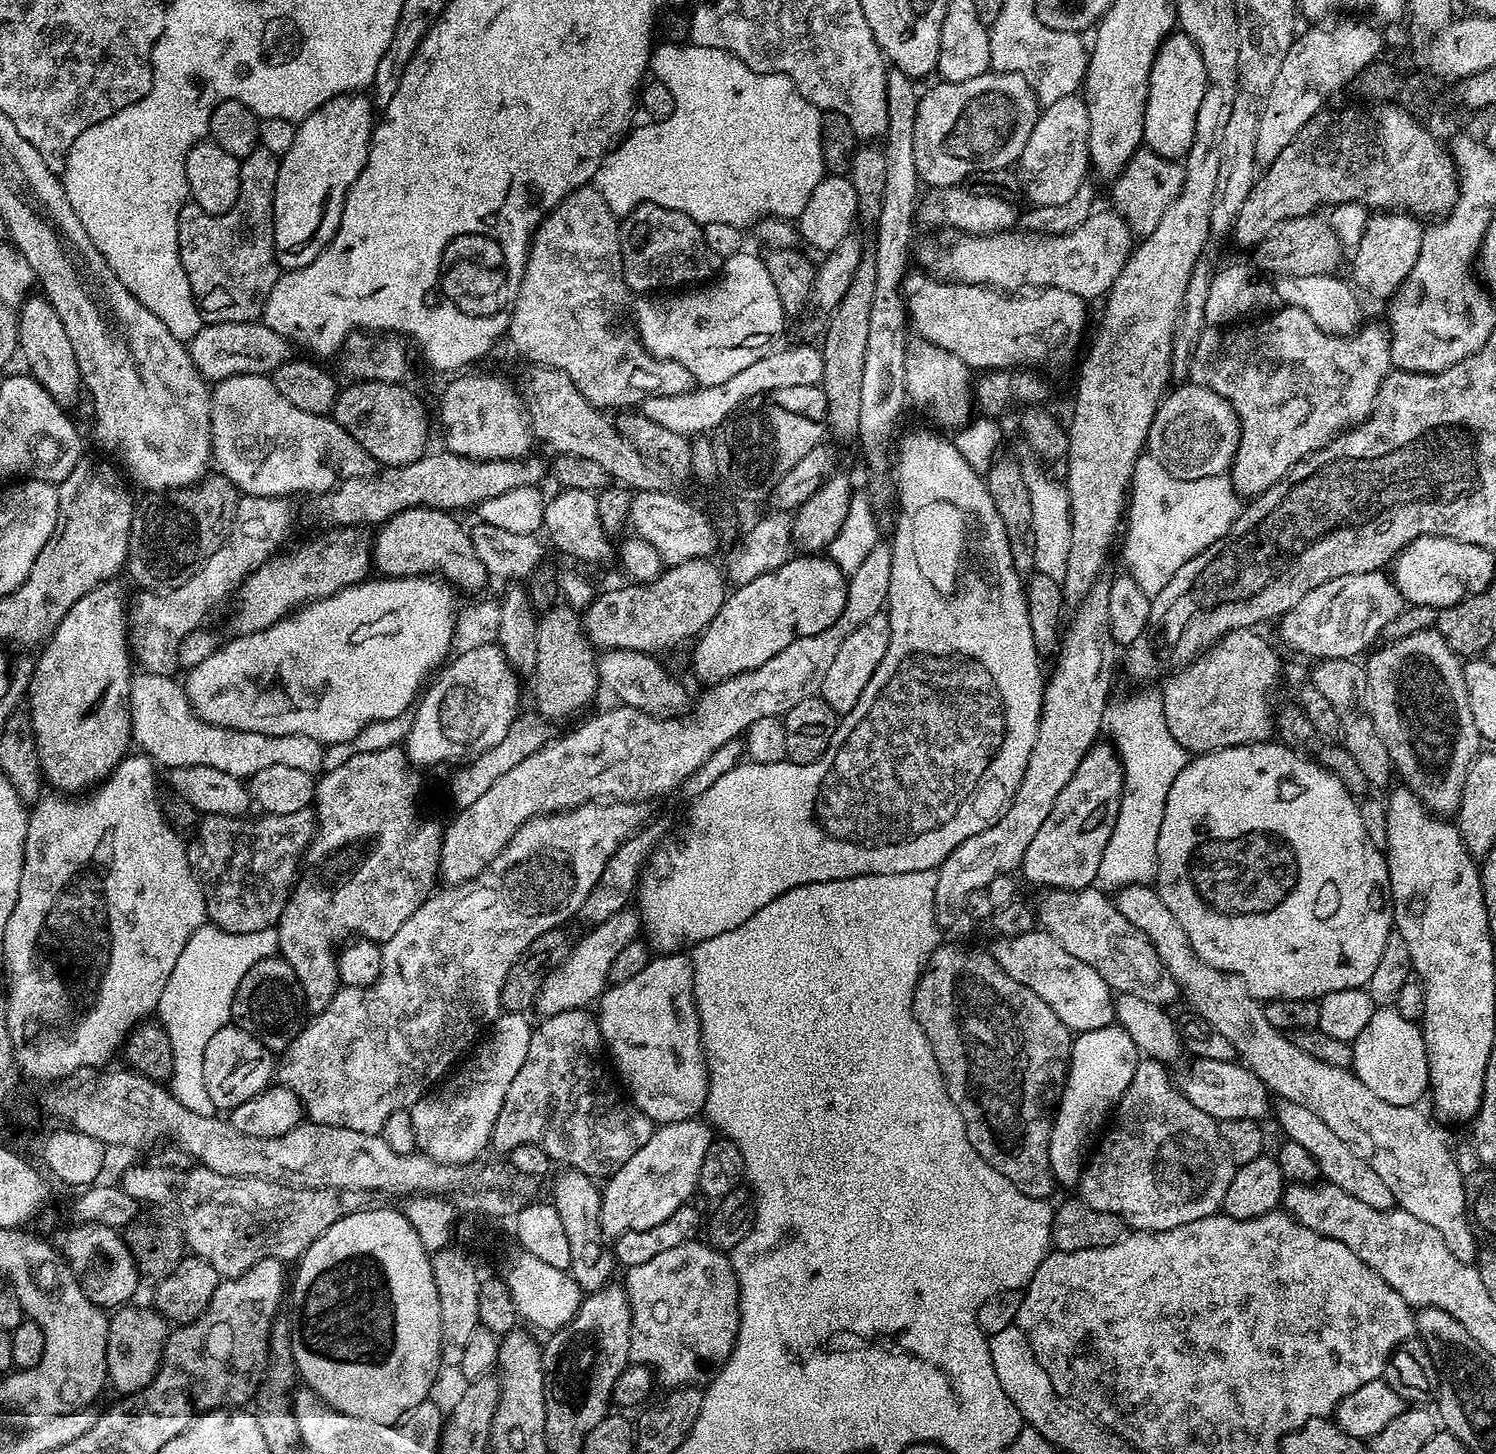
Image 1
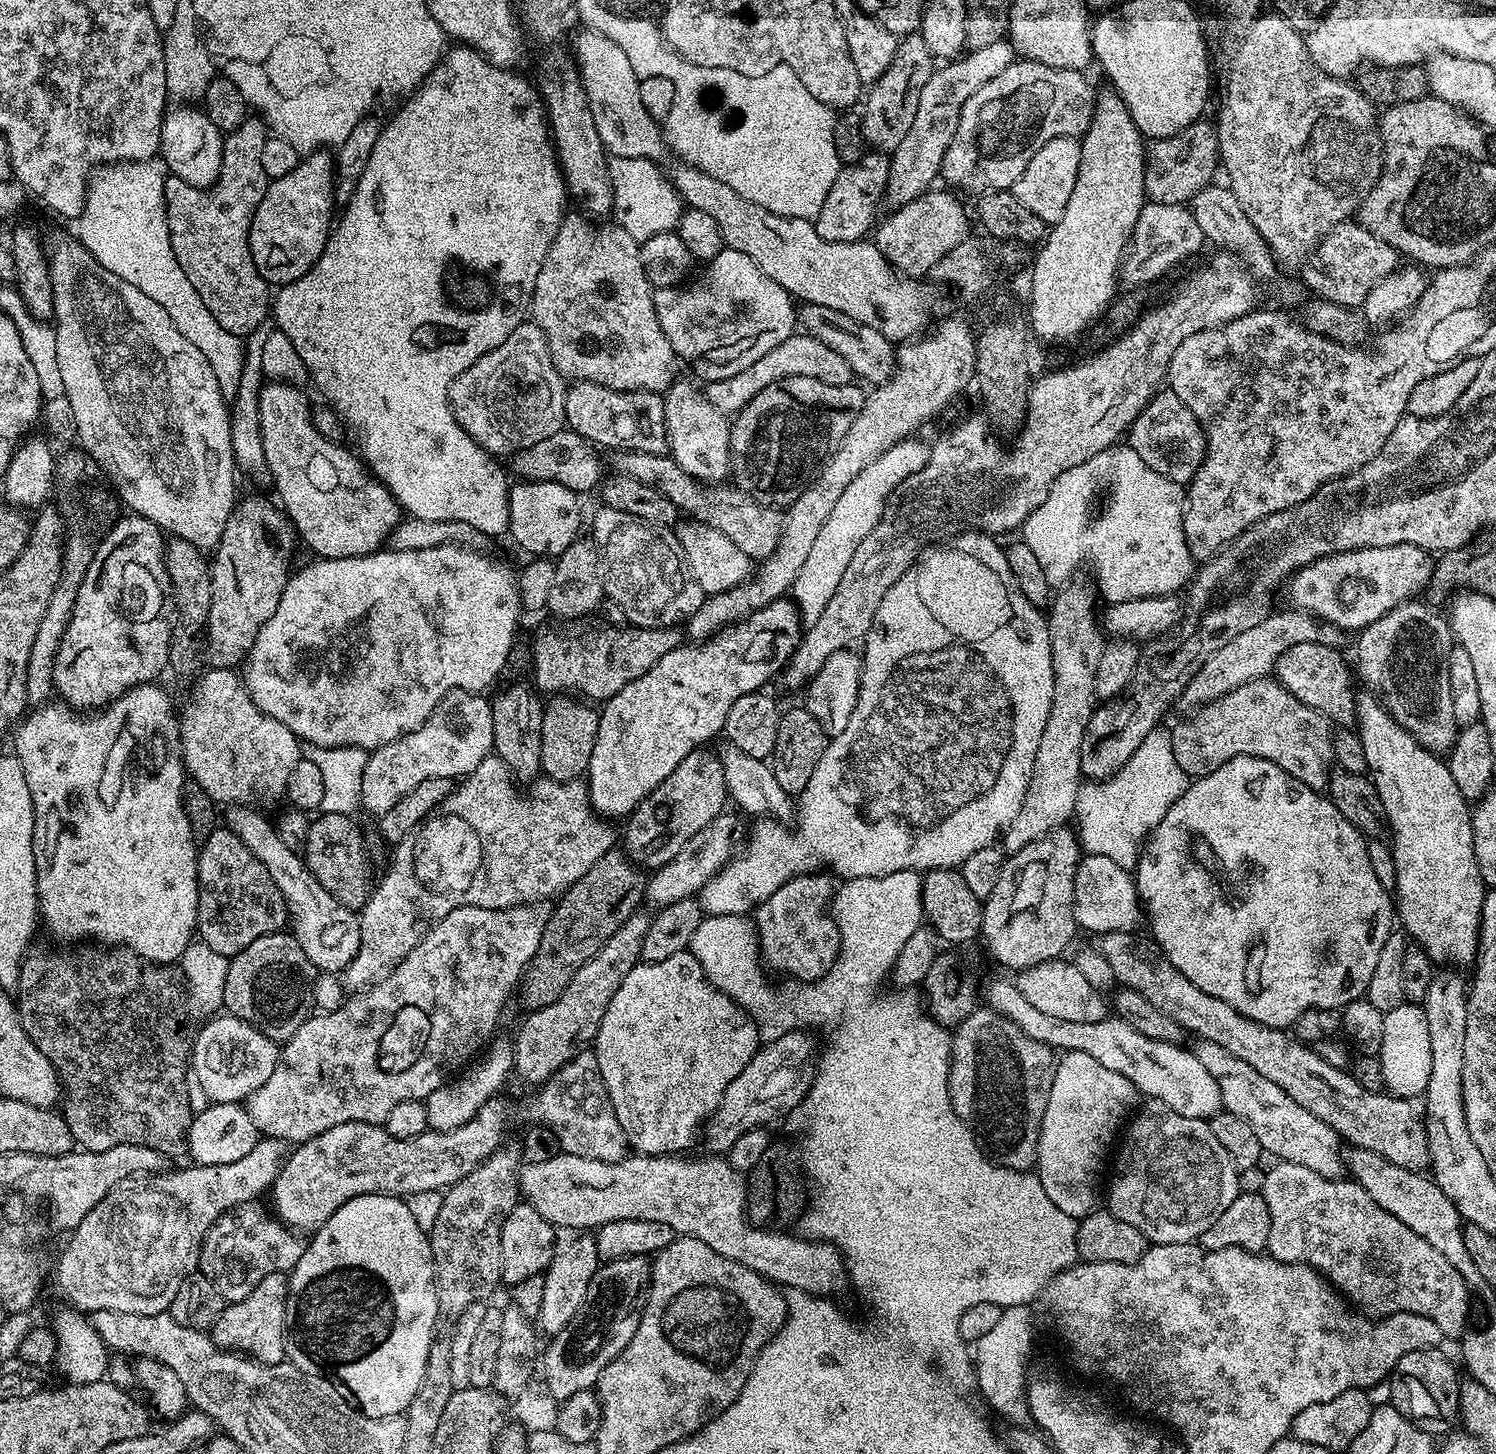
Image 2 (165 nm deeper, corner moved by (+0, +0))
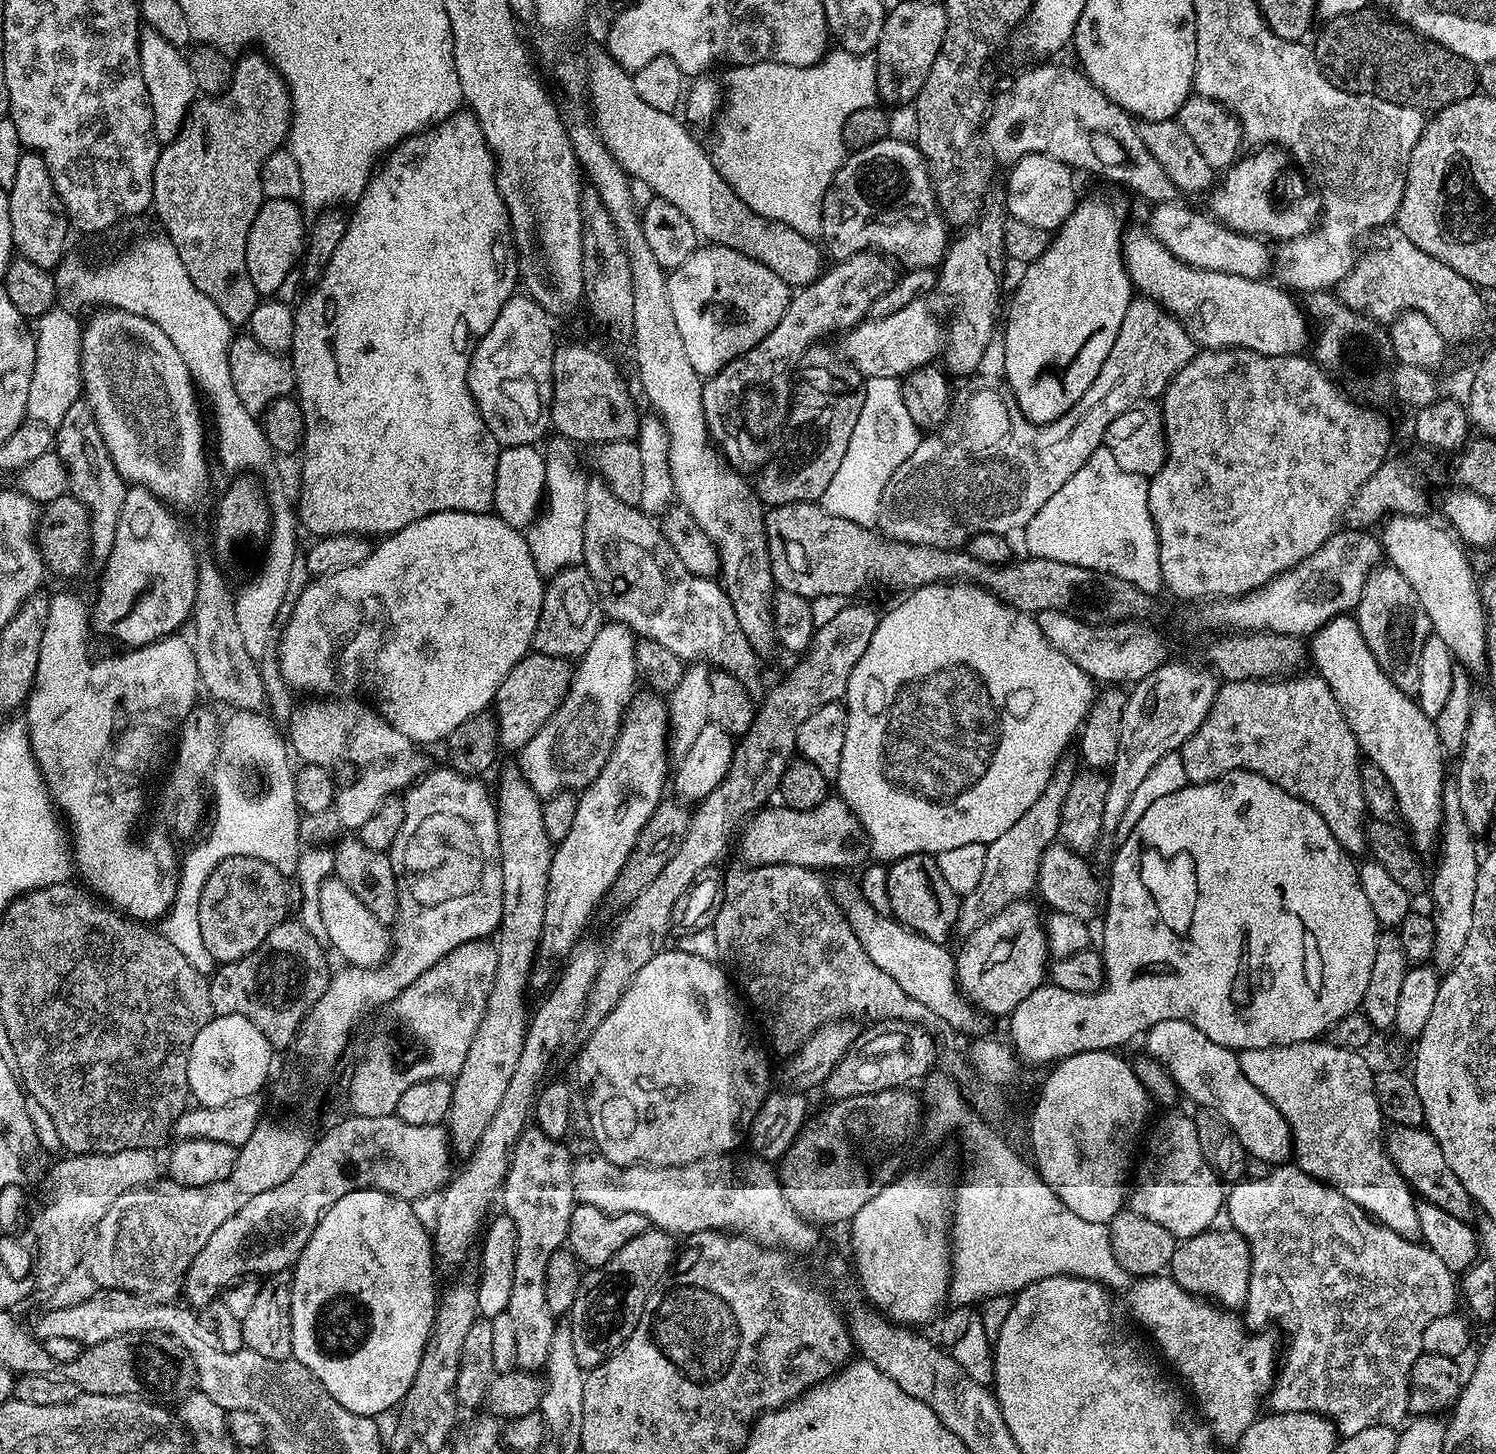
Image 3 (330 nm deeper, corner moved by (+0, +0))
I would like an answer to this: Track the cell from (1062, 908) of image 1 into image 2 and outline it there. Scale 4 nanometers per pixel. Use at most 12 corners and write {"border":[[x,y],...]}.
{"border":[[1105,932],[1117,985],[1222,1046],[1341,1141],[1424,1172],[1411,1099],[1366,1090],[1287,1031],[1198,990],[1151,943]]}

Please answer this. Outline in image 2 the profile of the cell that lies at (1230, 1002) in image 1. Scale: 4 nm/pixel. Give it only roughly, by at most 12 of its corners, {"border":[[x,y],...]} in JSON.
{"border":[[1085,855],[1074,918],[1095,934],[1142,920],[1133,873]]}

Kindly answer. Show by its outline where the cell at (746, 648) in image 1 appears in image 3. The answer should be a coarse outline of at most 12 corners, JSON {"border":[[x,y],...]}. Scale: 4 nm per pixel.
{"border":[[633,695],[555,845],[533,989],[605,903],[670,776],[668,706]]}

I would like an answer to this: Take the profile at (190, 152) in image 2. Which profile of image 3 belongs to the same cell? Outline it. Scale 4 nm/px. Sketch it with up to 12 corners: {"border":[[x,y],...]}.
{"border":[[153,28],[140,69],[161,145],[184,127],[198,96],[188,57]]}

